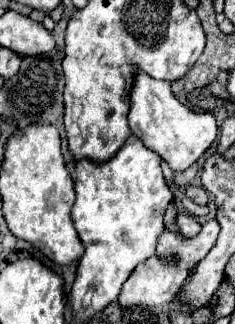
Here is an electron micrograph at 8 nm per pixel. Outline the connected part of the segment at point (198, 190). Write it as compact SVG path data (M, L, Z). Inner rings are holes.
M189 186L189 188L187 188L187 194L189 194L189 198L191 198L193 202L197 202L197 204L201 204L201 206L205 206L205 204L209 202L209 194L207 194L201 186ZM191 190L195 190L195 192L191 192Z

